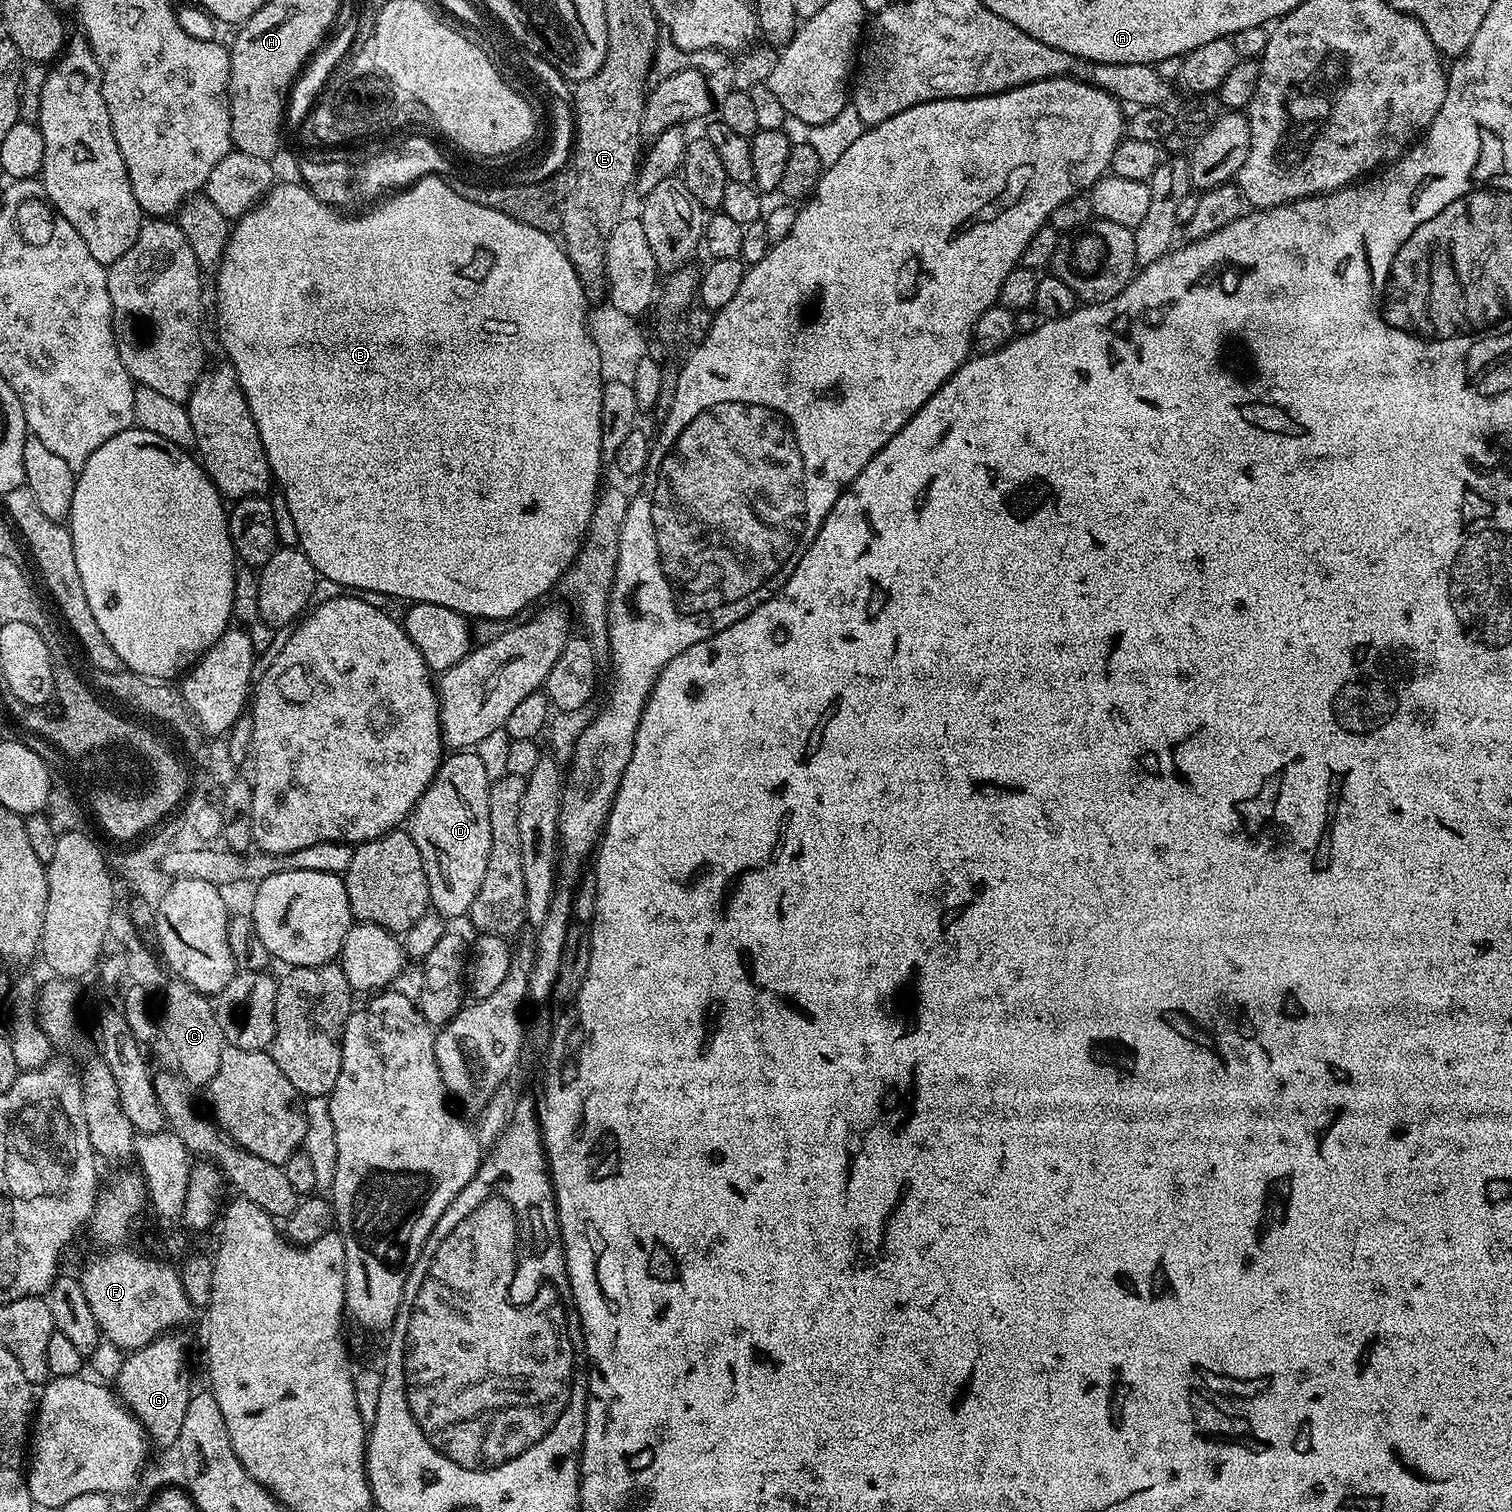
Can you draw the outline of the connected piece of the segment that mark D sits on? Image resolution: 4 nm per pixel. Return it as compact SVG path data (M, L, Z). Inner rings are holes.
M453 751L441 760L436 777L429 782L428 789L420 795L406 821L406 830L414 838L414 846L418 846L418 854L422 854L422 866L428 879L428 898L431 907L445 918L467 917L474 902L474 894L478 894L478 886L482 886L482 878L486 878L486 862L490 859L489 787L490 781L478 752Z

